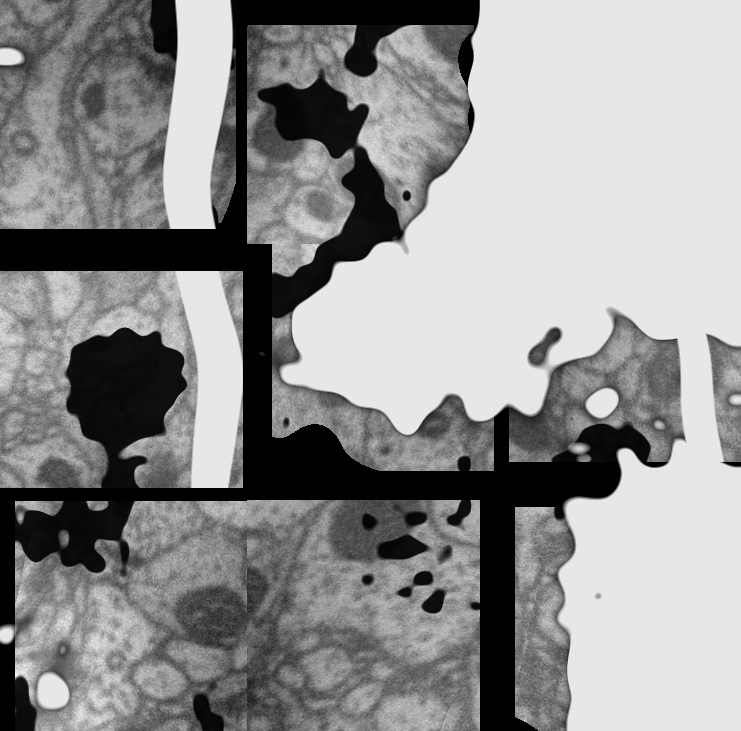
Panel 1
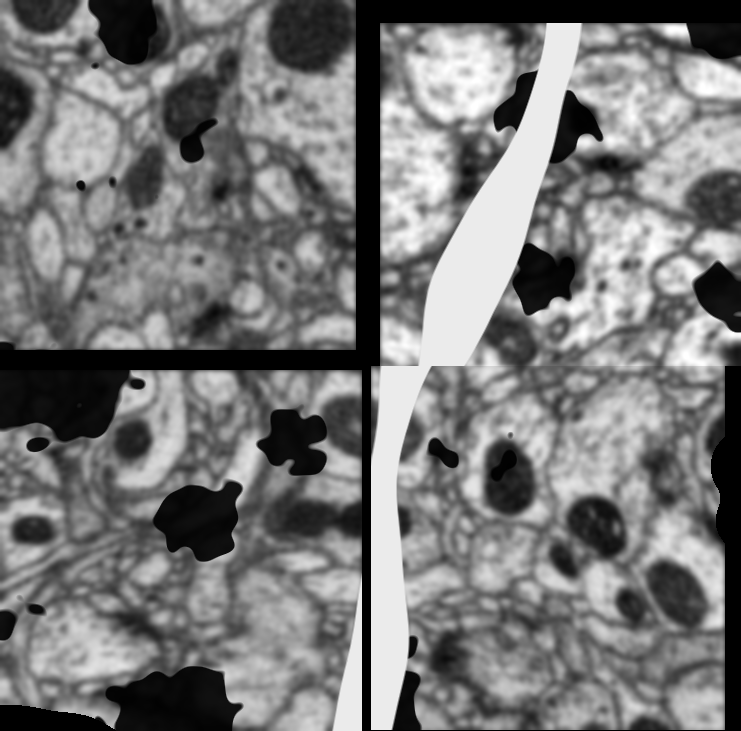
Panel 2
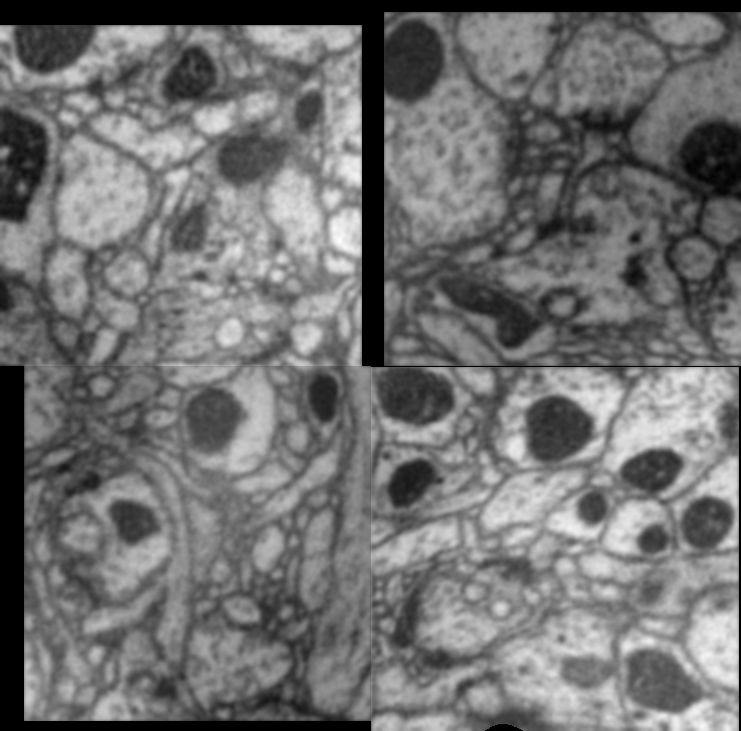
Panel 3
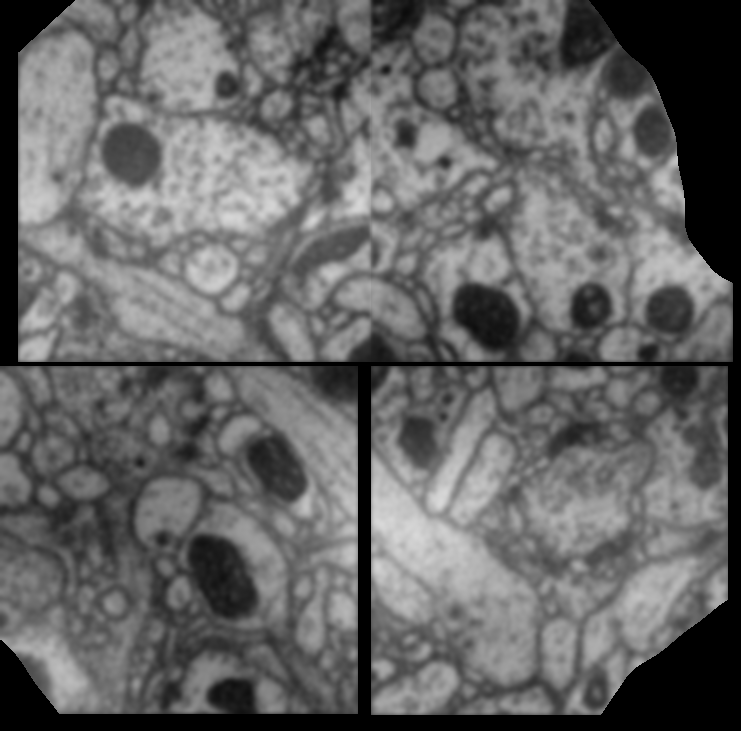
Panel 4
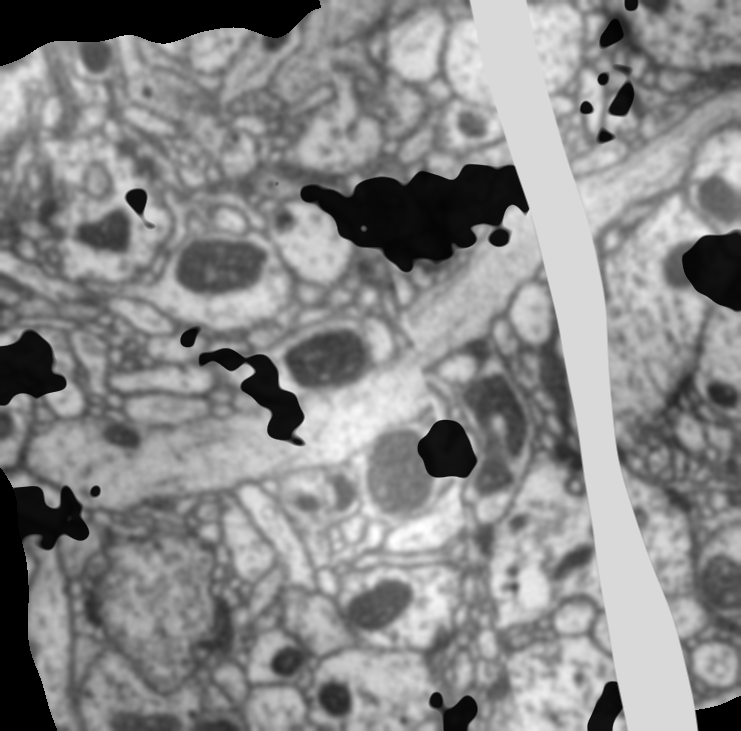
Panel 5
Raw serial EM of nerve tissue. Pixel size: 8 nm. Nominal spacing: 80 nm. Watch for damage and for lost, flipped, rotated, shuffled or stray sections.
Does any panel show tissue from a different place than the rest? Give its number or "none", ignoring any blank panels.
none

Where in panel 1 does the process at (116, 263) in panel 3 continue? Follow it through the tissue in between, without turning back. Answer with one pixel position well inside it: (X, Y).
(626, 383)

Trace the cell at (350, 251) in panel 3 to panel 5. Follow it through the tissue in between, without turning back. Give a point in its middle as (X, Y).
(530, 315)

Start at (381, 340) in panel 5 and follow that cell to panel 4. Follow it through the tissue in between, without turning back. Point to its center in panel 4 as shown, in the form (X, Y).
(236, 432)

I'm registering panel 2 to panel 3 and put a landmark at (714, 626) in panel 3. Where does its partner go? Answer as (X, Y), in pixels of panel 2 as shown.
(713, 704)

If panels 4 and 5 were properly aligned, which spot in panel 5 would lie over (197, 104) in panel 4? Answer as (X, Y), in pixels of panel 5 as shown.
(703, 356)

